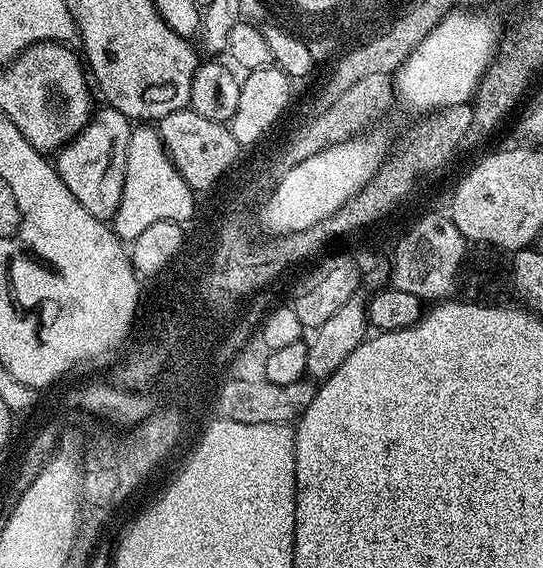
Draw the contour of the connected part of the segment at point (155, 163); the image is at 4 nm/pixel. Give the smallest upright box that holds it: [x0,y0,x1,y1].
[111,123,195,243]

